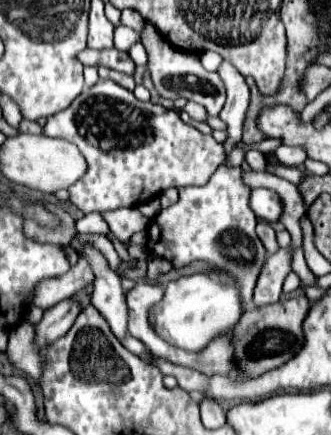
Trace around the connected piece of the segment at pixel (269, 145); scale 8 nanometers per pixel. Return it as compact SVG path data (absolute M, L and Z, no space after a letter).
M266 139L261 143L250 146L244 145L244 143L238 143L238 145L240 145L240 147L244 147L246 151L249 151L250 149L257 149L263 154L267 154L270 152L274 152L279 146L281 146L281 142L279 139Z

